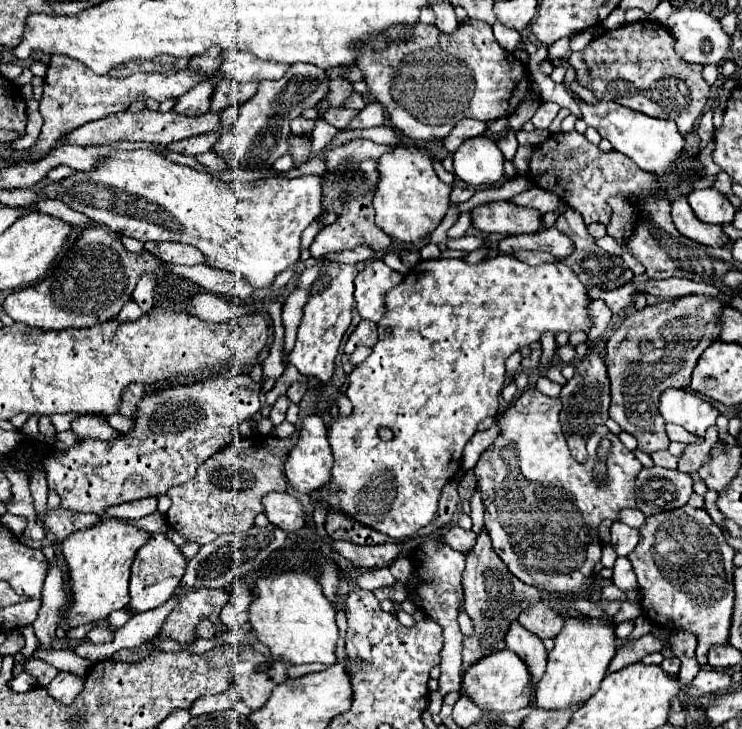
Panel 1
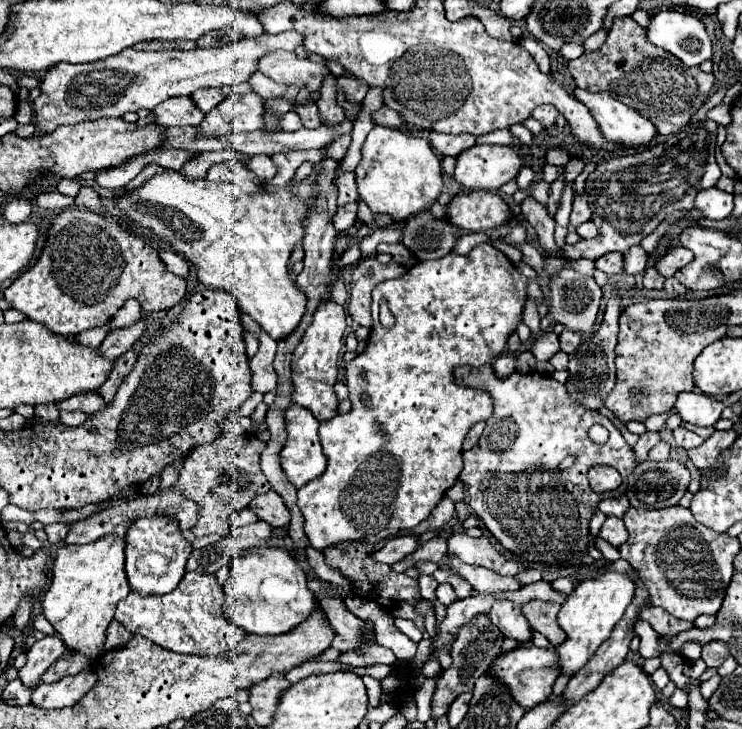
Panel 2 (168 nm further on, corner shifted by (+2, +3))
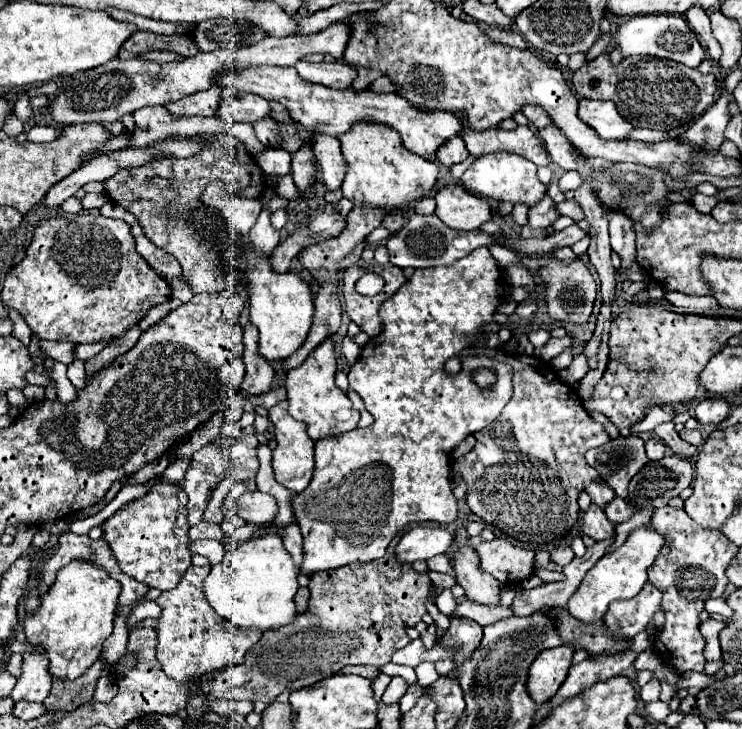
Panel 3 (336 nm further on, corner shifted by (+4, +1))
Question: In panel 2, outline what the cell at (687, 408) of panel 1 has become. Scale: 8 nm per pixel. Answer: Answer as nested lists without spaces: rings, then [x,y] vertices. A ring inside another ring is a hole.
[[[692,391],[692,393],[678,395],[674,409],[682,415],[684,421],[688,421],[692,425],[712,427],[720,419],[724,403],[712,399],[712,397],[704,395],[704,393]]]

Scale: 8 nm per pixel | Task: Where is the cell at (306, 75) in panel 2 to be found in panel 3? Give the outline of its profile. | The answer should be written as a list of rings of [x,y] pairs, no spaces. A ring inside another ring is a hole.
[[[298,61],[296,63],[296,71],[300,73],[300,77],[304,77],[306,81],[312,83],[322,83],[328,87],[350,87],[352,81],[356,79],[356,69],[352,69],[350,65],[342,63],[342,61],[334,61],[334,63],[310,63],[310,61]]]

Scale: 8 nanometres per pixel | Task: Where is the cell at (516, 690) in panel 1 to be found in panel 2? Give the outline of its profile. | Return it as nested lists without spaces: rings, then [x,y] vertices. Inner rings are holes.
[[[528,645],[528,647],[522,647],[522,649],[516,649],[512,653],[506,653],[502,657],[498,657],[494,663],[492,663],[492,675],[496,679],[502,679],[506,685],[510,685],[510,691],[514,695],[514,699],[524,707],[524,709],[532,709],[536,707],[538,703],[542,703],[546,697],[552,695],[552,687],[554,687],[554,681],[558,679],[560,675],[560,667],[558,667],[558,653],[554,647],[534,647],[534,645]]]

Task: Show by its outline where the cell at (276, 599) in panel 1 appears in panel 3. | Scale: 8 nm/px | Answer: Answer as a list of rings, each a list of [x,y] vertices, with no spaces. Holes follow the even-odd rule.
[[[268,533],[240,547],[226,549],[224,561],[212,565],[204,581],[204,591],[212,609],[240,629],[278,629],[292,623],[298,615],[294,601],[298,591],[296,567],[278,533]]]

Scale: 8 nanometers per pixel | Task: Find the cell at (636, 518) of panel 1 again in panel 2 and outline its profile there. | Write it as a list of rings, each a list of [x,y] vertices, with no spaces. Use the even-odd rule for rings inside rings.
[[[626,495],[614,497],[614,499],[602,499],[602,501],[598,503],[598,509],[600,509],[604,515],[616,515],[616,517],[622,517],[628,507],[630,507],[630,503],[628,503]]]

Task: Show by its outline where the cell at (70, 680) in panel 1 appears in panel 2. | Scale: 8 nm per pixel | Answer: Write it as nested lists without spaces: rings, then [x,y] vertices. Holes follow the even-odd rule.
[[[82,669],[72,679],[60,679],[52,685],[38,685],[32,693],[30,703],[42,709],[58,709],[58,707],[70,707],[80,697],[84,697],[96,683],[96,675],[92,669]]]

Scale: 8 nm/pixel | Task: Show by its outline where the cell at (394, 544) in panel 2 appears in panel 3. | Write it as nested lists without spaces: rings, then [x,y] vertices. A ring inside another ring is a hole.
[[[414,527],[396,545],[396,561],[414,563],[440,555],[452,543],[452,533],[442,527]]]

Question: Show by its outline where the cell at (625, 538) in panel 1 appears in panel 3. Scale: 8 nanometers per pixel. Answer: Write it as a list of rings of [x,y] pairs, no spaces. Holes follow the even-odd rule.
[[[592,505],[584,515],[582,515],[582,531],[596,539],[596,541],[606,541],[606,539],[614,539],[614,523],[608,521],[606,513],[598,507]]]

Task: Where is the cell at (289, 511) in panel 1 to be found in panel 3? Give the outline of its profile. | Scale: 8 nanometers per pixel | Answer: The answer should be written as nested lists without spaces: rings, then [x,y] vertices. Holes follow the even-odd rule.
[[[254,491],[254,493],[244,493],[236,501],[236,513],[246,521],[246,523],[256,523],[256,525],[270,525],[278,513],[278,503],[272,495]]]

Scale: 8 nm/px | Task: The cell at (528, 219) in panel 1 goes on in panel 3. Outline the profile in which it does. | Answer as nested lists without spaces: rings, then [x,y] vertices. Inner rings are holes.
[[[448,185],[436,193],[436,215],[452,229],[474,231],[492,219],[492,209],[484,197],[468,193],[462,185]]]

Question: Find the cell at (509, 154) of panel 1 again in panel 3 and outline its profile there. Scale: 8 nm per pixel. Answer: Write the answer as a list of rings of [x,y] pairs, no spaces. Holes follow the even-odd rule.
[[[525,204],[515,205],[511,214],[516,225],[523,227],[528,223],[528,207]]]

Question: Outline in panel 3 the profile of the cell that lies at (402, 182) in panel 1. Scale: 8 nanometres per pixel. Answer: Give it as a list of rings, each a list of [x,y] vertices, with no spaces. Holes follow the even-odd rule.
[[[360,123],[338,139],[342,143],[342,155],[348,163],[342,195],[354,205],[378,205],[390,211],[404,211],[410,209],[414,201],[428,197],[436,185],[438,167],[434,161],[404,149],[400,135],[386,125]]]

